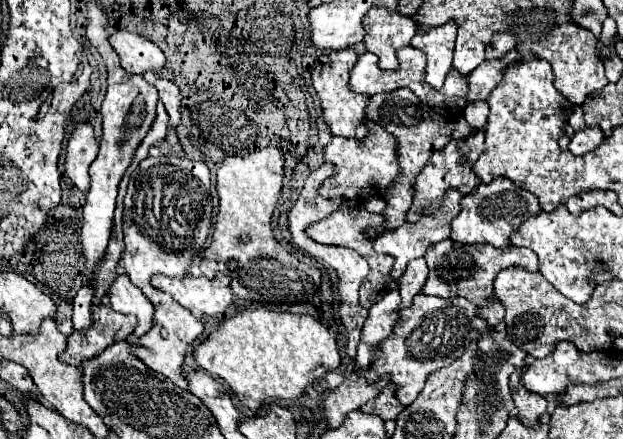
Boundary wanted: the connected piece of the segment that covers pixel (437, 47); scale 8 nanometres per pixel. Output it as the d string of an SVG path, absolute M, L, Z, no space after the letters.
M447 22L445 26L437 26L433 30L417 30L411 46L419 48L427 56L427 76L425 82L433 88L441 88L447 72L453 62L457 28L455 22Z

